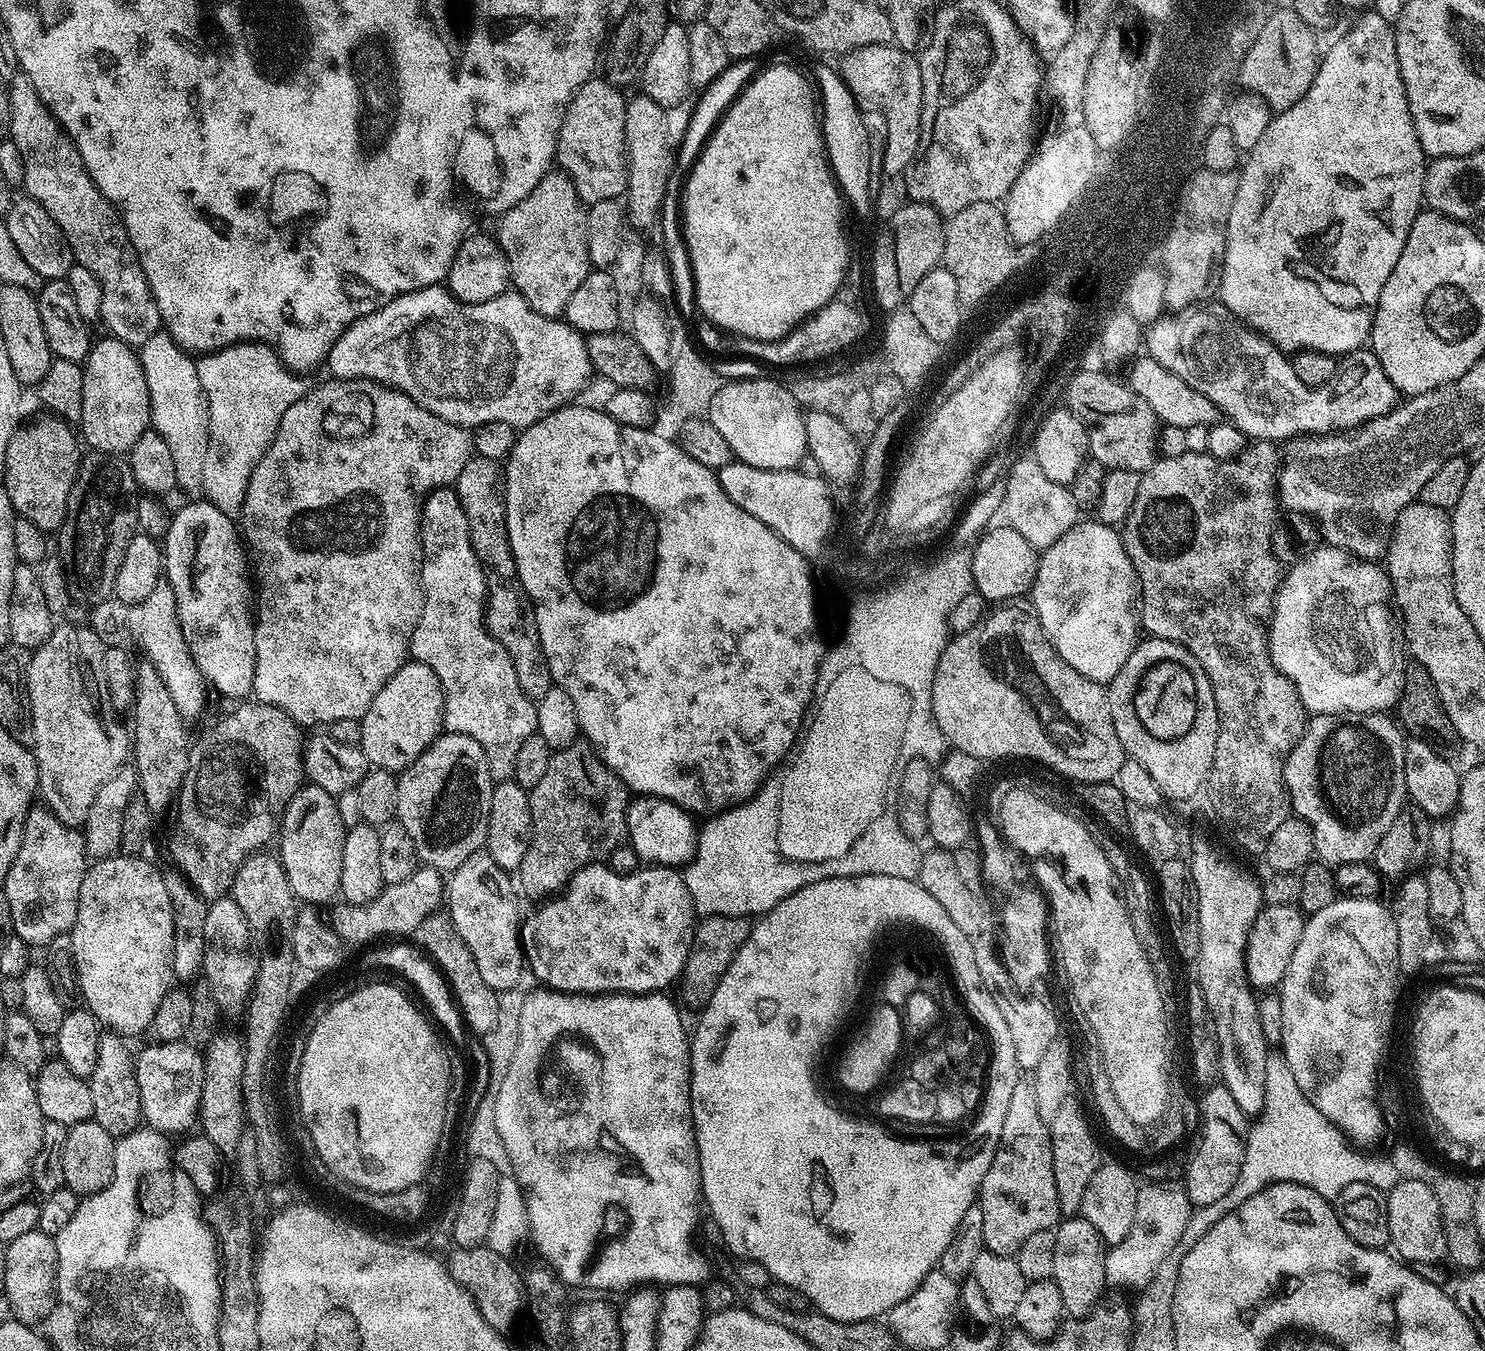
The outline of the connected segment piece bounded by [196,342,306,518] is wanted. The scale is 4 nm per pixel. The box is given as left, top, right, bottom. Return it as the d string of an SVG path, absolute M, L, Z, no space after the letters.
M259 342L231 344L215 352L201 355L196 360L198 382L202 382L204 397L208 399L208 449L202 473L202 492L208 503L218 506L222 514L239 517L244 510L244 499L253 466L272 445L274 434L282 422L282 414L298 402L306 391L303 375L297 374L281 359L277 349Z

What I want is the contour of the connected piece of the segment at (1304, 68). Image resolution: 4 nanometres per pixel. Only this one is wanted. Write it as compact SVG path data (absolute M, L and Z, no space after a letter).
M1280 12L1260 33L1255 48L1248 53L1248 58L1244 61L1244 84L1263 93L1264 101L1273 113L1284 112L1294 106L1294 102L1298 102L1306 94L1306 90L1310 90L1318 67L1314 33L1312 28L1301 24L1296 16Z

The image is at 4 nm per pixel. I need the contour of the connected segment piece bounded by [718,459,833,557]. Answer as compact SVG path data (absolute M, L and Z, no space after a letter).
M733 459L731 464L719 469L722 490L746 514L754 514L758 522L770 526L774 534L778 534L794 550L805 557L820 547L824 532L833 527L833 493L827 480L820 476L802 474L798 470L770 470L743 464Z

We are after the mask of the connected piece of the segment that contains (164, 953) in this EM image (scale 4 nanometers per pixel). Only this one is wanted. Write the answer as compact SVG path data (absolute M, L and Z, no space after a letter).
M143 855L139 856L107 856L104 860L95 861L89 867L88 873L84 875L82 890L78 894L78 914L72 927L73 938L73 962L75 964L75 979L78 981L78 988L84 995L83 1003L96 1015L105 1029L111 1030L125 1038L133 1038L139 1032L147 1033L154 1022L154 1014L158 1010L158 1002L166 998L169 988L173 987L174 977L172 974L172 959L174 958L174 910L170 906L170 890L166 890L165 873L160 873L150 861L144 860Z

